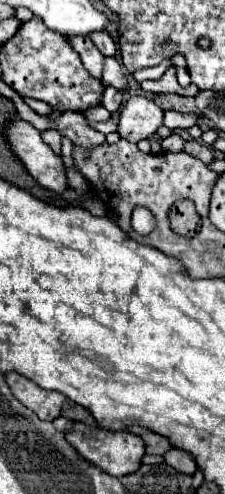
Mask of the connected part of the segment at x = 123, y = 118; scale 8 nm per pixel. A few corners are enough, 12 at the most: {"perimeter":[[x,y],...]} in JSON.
{"perimeter":[[130,96],[118,134],[128,142],[152,136],[164,110],[146,96]]}

